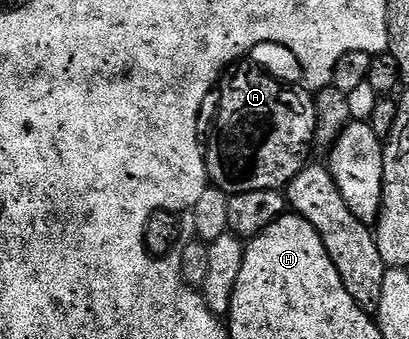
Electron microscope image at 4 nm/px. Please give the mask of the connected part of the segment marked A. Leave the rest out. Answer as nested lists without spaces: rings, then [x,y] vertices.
[[[237,62],[225,71],[218,85],[220,109],[212,137],[206,140],[206,163],[209,181],[223,192],[237,196],[250,190],[284,190],[288,183],[308,167],[314,152],[316,133],[316,101],[313,93],[303,86],[291,88],[263,72],[256,64]]]

